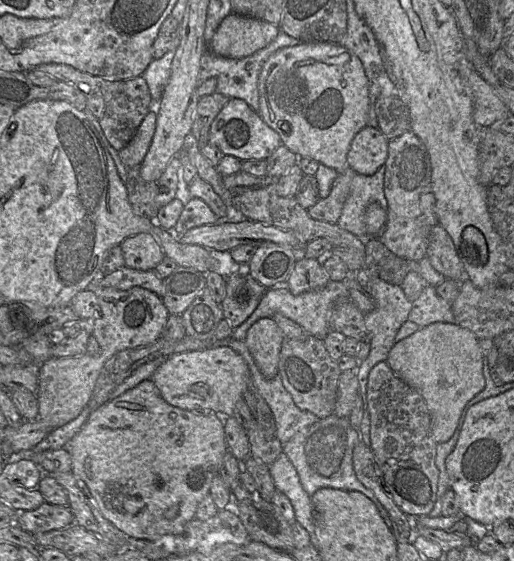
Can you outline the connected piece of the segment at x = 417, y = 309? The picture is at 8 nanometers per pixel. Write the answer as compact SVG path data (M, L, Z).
M426 287L419 298L412 302L408 320L419 329L433 323L455 324L451 303L440 298L435 287Z

